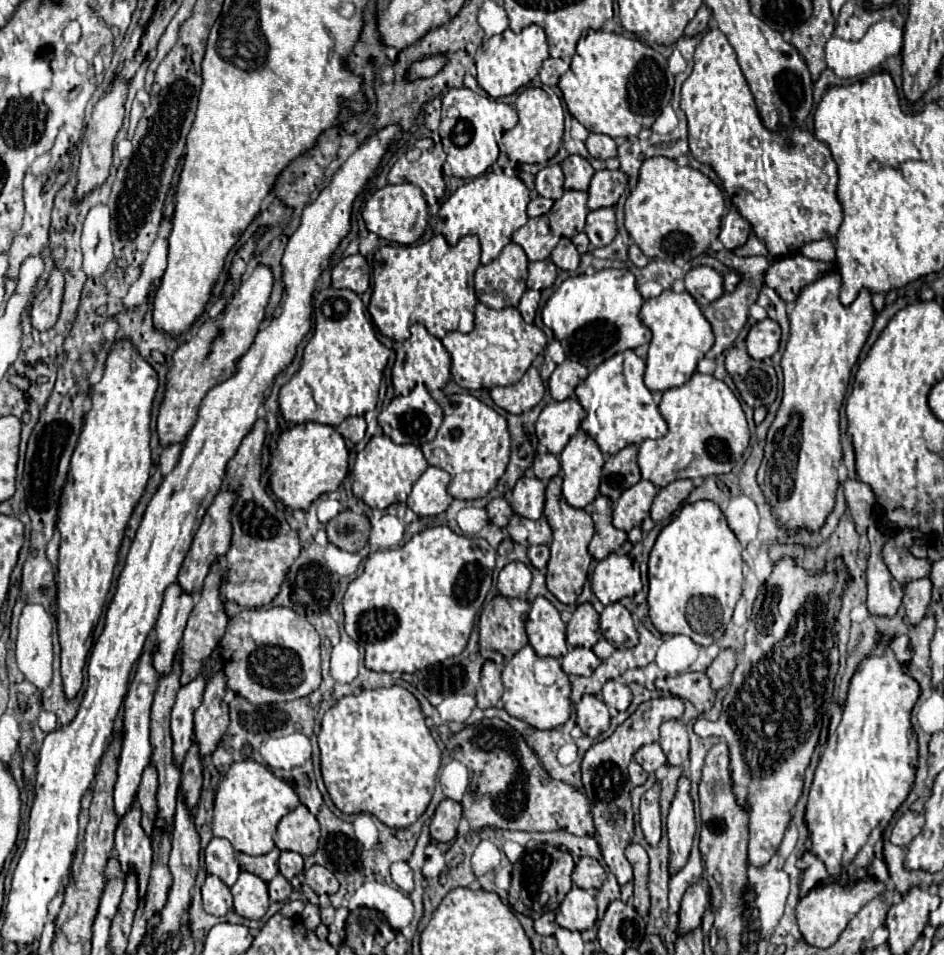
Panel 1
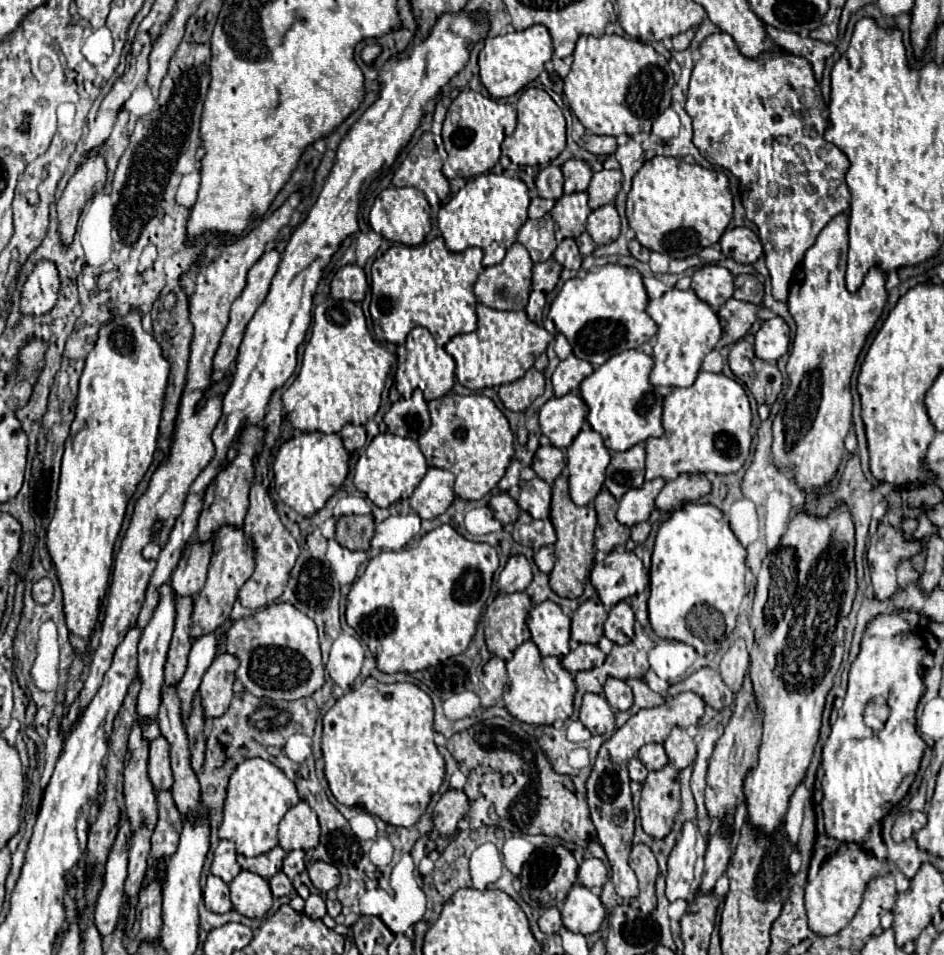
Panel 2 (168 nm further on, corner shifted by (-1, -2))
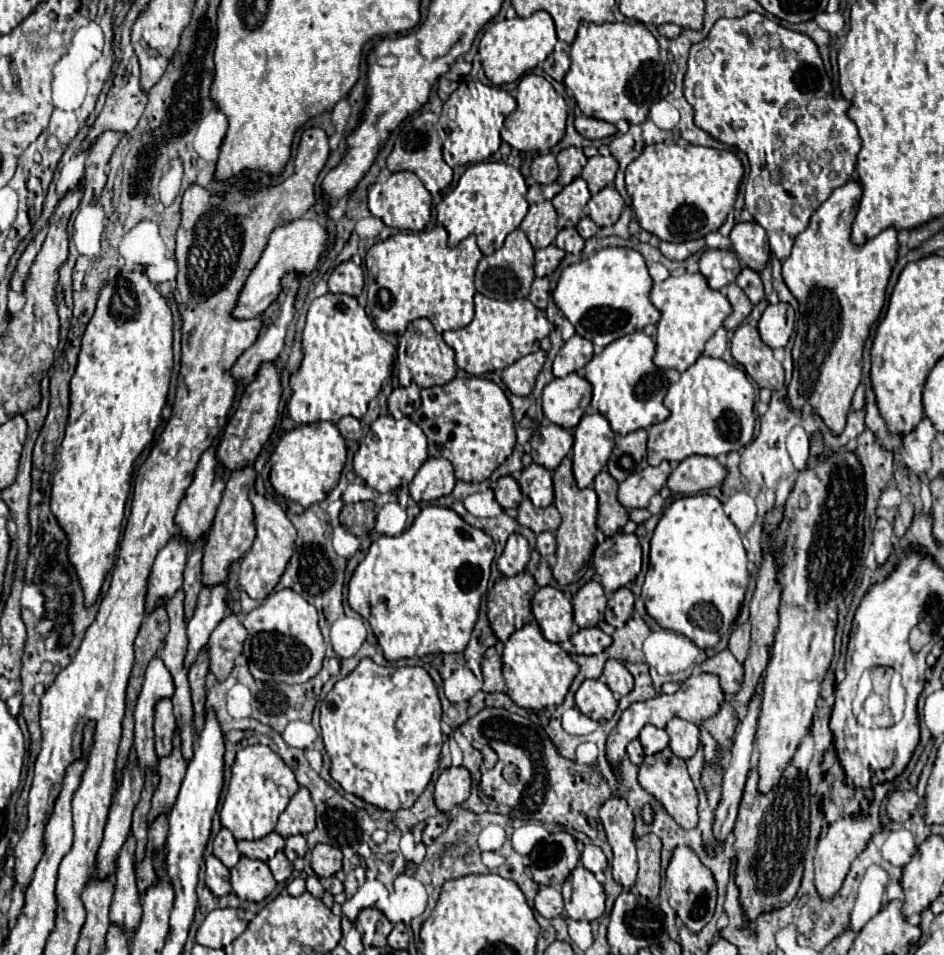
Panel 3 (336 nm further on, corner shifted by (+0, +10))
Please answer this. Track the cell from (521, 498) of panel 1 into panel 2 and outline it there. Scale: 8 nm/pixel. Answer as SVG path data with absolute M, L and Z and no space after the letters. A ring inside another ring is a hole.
M533 478L529 482L521 482L521 496L517 500L521 510L529 512L535 520L549 518L551 504L551 486L541 478Z

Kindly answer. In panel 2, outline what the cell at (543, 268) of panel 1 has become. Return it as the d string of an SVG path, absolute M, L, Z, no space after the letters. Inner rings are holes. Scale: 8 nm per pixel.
M549 258L545 262L539 262L533 266L533 290L541 290L541 292L551 292L557 282L559 282L559 274L561 274L561 264L555 258Z

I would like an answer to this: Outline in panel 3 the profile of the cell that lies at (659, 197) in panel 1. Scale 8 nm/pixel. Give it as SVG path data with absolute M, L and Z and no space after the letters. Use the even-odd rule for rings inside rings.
M652 144L642 150L642 154L626 168L626 190L632 198L634 194L634 214L638 224L666 242L686 242L704 238L708 232L716 232L728 212L734 208L738 186L742 180L742 162L736 154L728 150L704 148L704 146L678 146L678 144Z

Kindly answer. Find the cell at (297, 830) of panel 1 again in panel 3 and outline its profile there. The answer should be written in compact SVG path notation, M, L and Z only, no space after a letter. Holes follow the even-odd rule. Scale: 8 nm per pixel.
M300 788L292 798L286 810L280 814L276 832L284 838L292 834L302 834L306 836L308 832L314 830L314 820L316 820L316 808L312 804L310 792L306 788Z

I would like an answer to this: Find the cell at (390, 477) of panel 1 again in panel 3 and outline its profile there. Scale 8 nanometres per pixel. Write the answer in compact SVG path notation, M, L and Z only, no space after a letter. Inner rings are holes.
M386 414L380 416L372 424L368 434L360 440L360 448L354 456L354 472L374 490L392 492L396 488L408 486L426 458L428 458L428 448L422 428L416 426L410 418L394 420L390 414Z

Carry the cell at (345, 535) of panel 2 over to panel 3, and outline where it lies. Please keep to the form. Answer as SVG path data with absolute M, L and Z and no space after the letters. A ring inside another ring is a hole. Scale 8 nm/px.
M356 502L346 504L340 512L340 524L354 536L364 536L374 528L376 510L374 502Z

